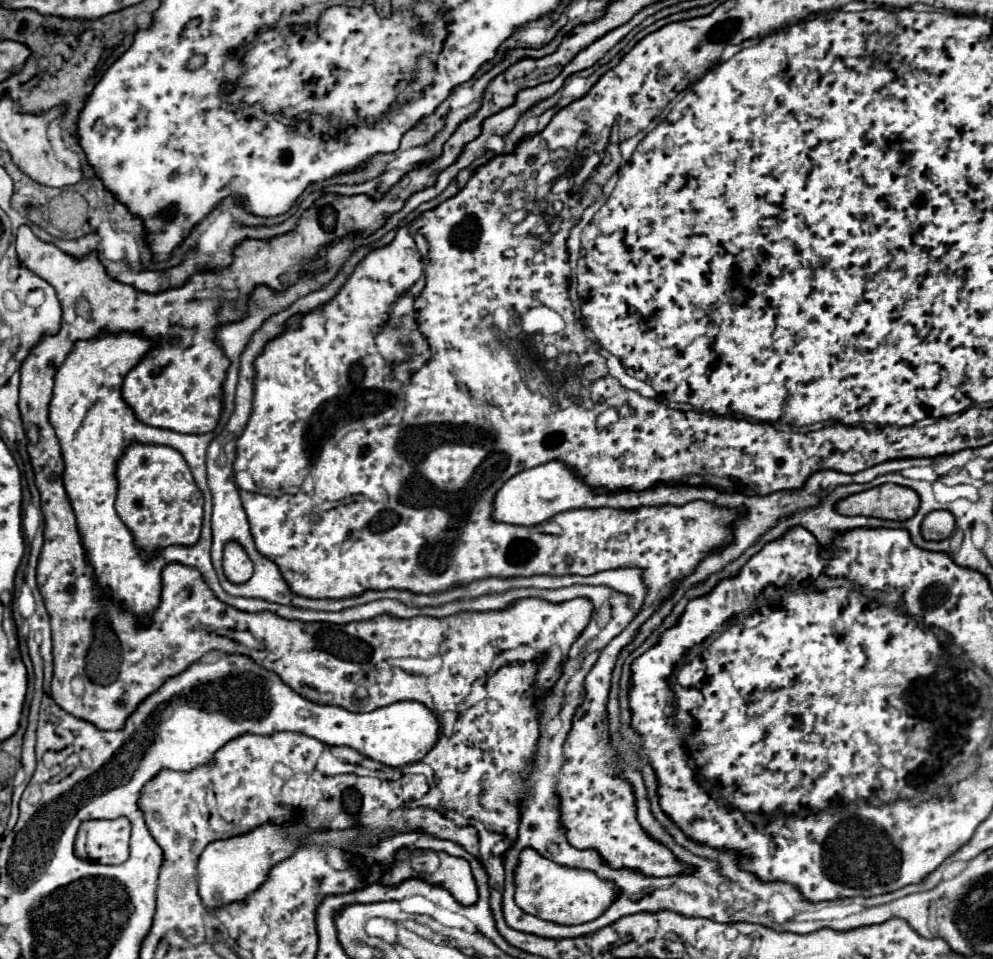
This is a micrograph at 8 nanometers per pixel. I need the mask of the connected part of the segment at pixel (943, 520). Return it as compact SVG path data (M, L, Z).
M936 510L930 512L920 526L922 538L924 540L946 540L954 530L954 516L946 510Z

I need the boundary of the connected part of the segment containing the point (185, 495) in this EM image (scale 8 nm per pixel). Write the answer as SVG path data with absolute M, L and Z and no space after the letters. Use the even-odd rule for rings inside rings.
M130 448L118 462L118 516L130 526L134 540L148 552L170 544L194 544L202 526L202 492L184 458L170 448Z

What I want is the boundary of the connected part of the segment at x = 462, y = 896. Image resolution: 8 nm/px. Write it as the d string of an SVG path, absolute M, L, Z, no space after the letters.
M440 852L438 870L424 878L430 884L444 886L462 906L472 906L478 902L478 886L472 876L468 860L464 858L456 858L456 856Z

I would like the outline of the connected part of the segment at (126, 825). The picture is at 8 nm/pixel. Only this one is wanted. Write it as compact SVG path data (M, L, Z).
M126 818L116 820L88 820L79 827L74 852L81 852L86 858L98 864L122 864L128 858L130 822Z

